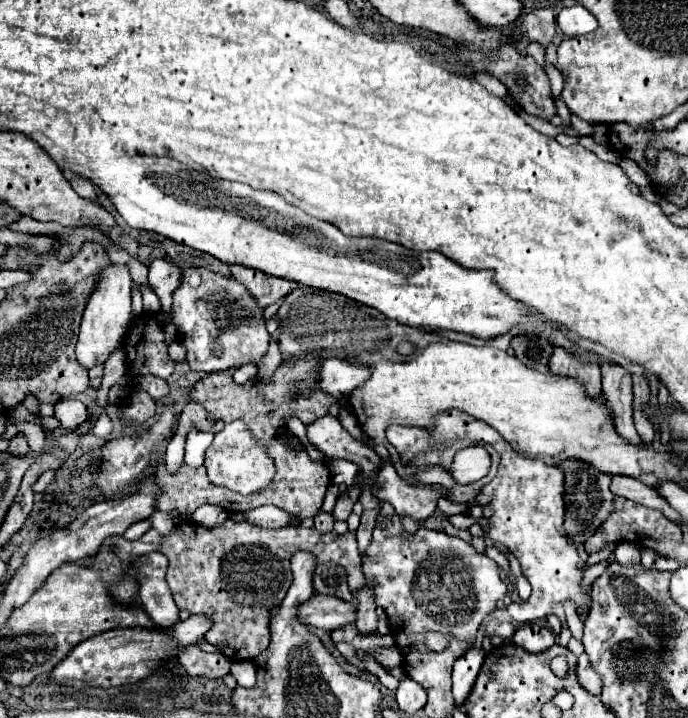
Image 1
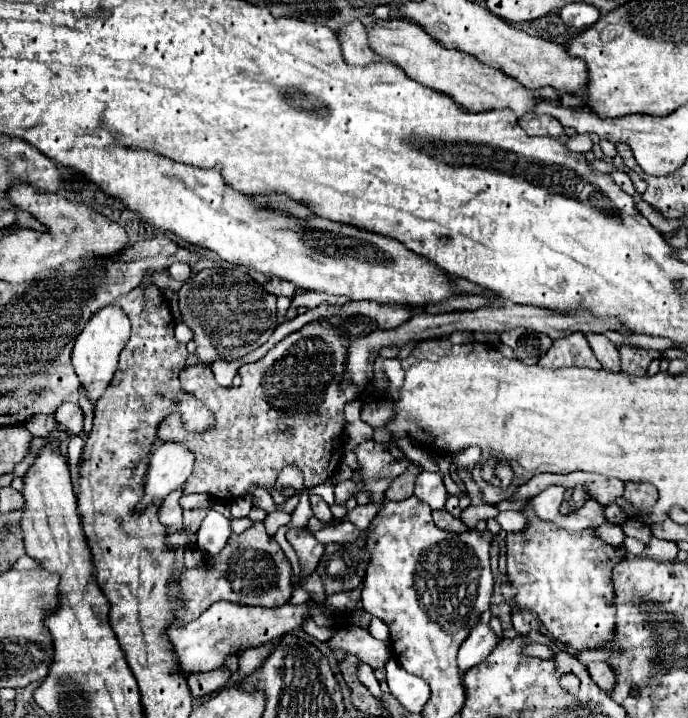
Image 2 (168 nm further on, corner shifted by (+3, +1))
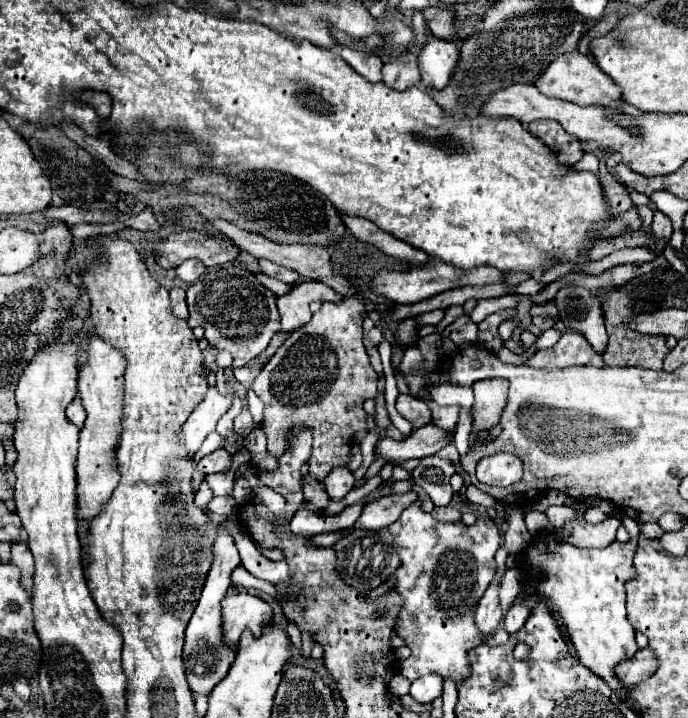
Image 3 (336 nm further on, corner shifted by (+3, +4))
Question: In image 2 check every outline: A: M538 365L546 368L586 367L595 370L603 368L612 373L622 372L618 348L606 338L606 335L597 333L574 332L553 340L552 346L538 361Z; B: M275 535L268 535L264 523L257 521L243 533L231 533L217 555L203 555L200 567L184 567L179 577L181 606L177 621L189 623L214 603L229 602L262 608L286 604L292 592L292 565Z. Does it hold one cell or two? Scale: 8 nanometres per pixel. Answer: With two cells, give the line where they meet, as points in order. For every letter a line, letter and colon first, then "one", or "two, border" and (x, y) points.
A: two, border (585, 334), (585, 339), (601, 367)
B: one

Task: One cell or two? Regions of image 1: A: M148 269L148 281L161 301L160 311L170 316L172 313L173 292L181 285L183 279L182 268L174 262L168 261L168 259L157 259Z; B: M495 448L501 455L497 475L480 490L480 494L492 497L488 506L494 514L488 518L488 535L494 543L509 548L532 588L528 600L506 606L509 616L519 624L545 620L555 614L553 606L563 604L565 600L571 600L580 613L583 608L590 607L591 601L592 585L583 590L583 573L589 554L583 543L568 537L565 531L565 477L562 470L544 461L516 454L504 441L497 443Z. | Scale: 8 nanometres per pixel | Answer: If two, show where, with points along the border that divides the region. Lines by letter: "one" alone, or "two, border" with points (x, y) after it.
A: one
B: one

